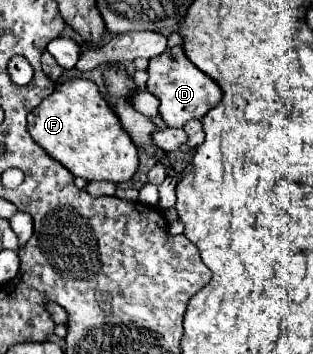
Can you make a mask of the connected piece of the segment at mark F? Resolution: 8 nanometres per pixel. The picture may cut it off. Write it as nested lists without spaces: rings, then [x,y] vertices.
[[[70,79],[62,85],[56,85],[54,93],[46,97],[34,111],[28,115],[28,133],[30,137],[56,161],[60,161],[72,175],[82,177],[86,181],[128,181],[138,169],[138,149],[132,139],[126,137],[126,131],[120,127],[120,119],[112,111],[112,107],[100,95],[96,83],[88,79]]]

